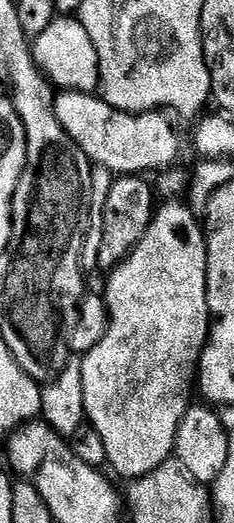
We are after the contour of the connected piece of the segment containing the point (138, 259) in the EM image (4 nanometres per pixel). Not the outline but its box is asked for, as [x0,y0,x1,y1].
[82,199,212,479]

